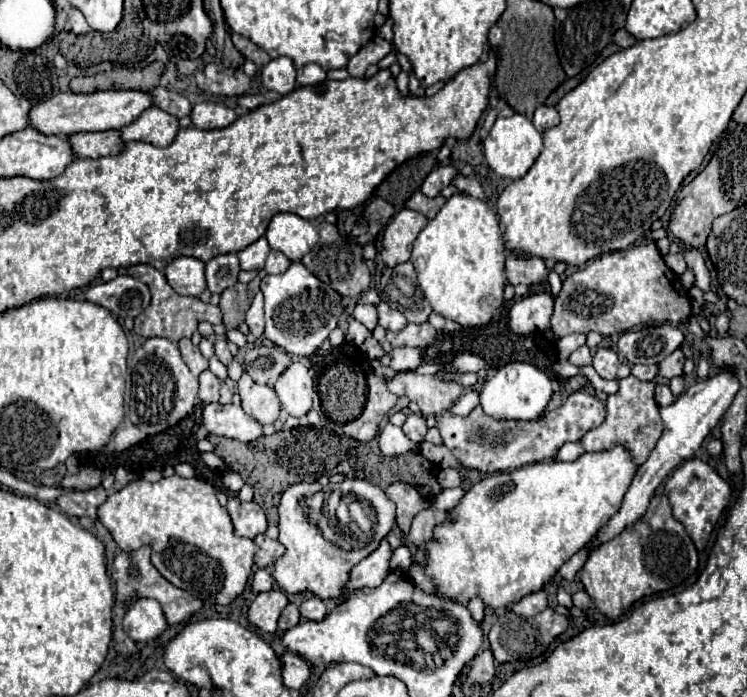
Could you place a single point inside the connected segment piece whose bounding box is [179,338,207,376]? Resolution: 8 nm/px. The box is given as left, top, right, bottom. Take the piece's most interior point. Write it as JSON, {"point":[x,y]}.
{"point":[193,358]}

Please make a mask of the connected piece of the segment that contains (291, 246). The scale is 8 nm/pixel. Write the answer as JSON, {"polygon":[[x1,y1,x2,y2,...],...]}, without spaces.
{"polygon":[[289,212,275,214,265,236,273,250,283,252,293,262,301,260,319,240,319,234,309,220]]}

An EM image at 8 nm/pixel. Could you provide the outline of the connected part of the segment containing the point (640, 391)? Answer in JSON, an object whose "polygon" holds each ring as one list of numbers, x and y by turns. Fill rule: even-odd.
{"polygon":[[629,374,627,378,619,378,617,382,619,382,619,390,615,394,611,394,605,402,607,404,605,422,601,426,589,430,581,438,581,444,583,444,585,452,603,452,603,450,611,450,613,446,621,444,631,452,633,462,637,466,641,466,649,458,651,450,655,448,655,444,663,432,663,420,659,414,659,406,653,398,655,382,641,382,633,374]]}

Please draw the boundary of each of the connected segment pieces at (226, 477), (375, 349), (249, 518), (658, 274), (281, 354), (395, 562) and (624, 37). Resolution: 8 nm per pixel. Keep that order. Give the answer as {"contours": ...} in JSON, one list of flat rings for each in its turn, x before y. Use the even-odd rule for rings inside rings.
{"contours":[[[227,470,227,472,223,474,223,484,225,484,227,492,231,492,231,494,237,494,237,492,241,490,241,486,243,486,243,480,241,480,241,476,239,476,237,472,233,472,233,470]],[[369,338,369,340,365,340,365,344,361,346,361,350,373,360,373,358,381,358,383,354,385,354,385,350,383,350,383,346,375,340,375,338]],[[229,496,227,512,233,520,233,528,235,528,233,532,237,536,255,538,257,534,263,534,267,530,265,512,255,502,239,502,237,496]],[[649,242,603,254,565,276,563,288,559,296,555,296,551,330,559,338,571,332,587,334,591,330,601,336,613,336,643,324,681,324,689,318,689,312,691,304,687,290,679,276,667,268,655,242]],[[253,346,245,354,245,372,257,382,269,388,275,386,277,378,289,368,291,356,279,346]],[[401,544,393,550,391,554,391,572,395,574,407,574,409,568,413,564,413,552,411,552,411,546,407,544]],[[617,30,613,36,613,41,621,48,629,48,629,46,633,46,637,42,627,30]]]}

